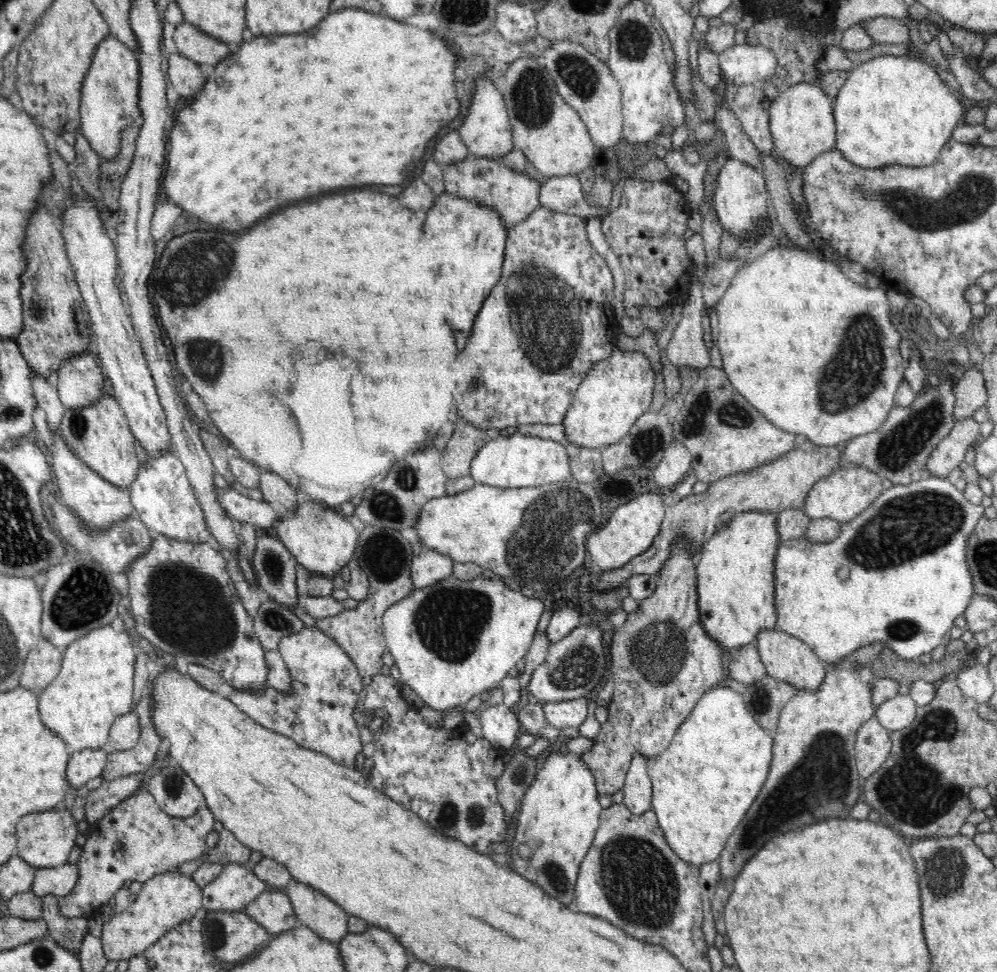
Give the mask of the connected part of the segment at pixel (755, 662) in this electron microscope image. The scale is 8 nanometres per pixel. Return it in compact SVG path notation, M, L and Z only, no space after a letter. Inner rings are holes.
M746 644L733 650L728 669L730 680L738 680L746 686L759 684L767 676L765 665L754 644Z

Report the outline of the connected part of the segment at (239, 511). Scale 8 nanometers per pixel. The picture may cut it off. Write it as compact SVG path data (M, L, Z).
M217 488L215 490L219 505L232 519L254 524L256 527L274 528L274 520L278 518L270 503L258 501L240 494L234 488Z

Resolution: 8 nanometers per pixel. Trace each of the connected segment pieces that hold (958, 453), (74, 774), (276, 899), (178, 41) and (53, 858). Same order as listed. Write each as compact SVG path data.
M974 417L963 418L940 444L934 446L927 461L926 474L946 479L962 462L970 459L971 451L981 438L980 423Z
M86 749L70 753L66 766L66 779L70 786L81 789L88 780L101 776L108 762L109 749Z
M281 890L275 893L266 891L260 894L244 908L244 911L264 926L270 936L276 936L298 926L294 907L286 892Z
M188 22L176 25L173 40L182 56L199 65L212 64L212 66L216 66L230 52L226 43Z
M63 807L50 809L41 813L30 813L18 821L16 828L16 852L26 864L37 869L56 868L68 863L68 854L74 848L78 838L77 822L70 809Z

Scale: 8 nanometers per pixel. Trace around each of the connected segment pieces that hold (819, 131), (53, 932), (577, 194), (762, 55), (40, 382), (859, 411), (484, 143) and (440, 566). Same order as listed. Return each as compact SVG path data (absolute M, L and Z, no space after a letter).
M801 82L786 87L782 94L770 101L770 133L774 139L775 157L784 158L802 170L820 153L828 152L836 146L836 121L832 115L834 98L817 83Z
M46 895L43 899L42 918L47 922L49 937L78 955L86 934L88 933L88 918L66 918L58 908L59 898L56 895Z
M577 175L547 178L540 190L540 205L547 210L570 214L585 221L590 217L598 217L596 206L585 202L582 184Z
M735 44L719 55L726 80L736 86L761 85L774 74L778 64L778 57L762 45Z
M33 375L32 386L37 408L44 410L50 431L58 430L62 418L64 418L64 405L59 399L59 394L54 386L42 375Z
M788 243L772 247L754 262L746 263L732 278L730 286L715 304L718 315L717 347L723 360L724 372L736 391L740 392L754 409L764 418L786 432L791 432L803 440L825 447L841 447L856 436L870 434L886 420L888 413L895 407L894 394L898 384L904 380L906 364L900 354L900 332L890 320L891 307L882 288L869 288L854 283L830 256L816 256L814 252L800 250Z
M478 77L474 84L474 96L472 106L468 108L468 114L459 127L460 138L468 147L470 154L502 160L506 154L513 150L512 125L506 110L506 103L496 83L486 77Z
M424 548L412 558L410 577L414 588L424 588L452 576L452 564L454 561L450 557L434 549Z

